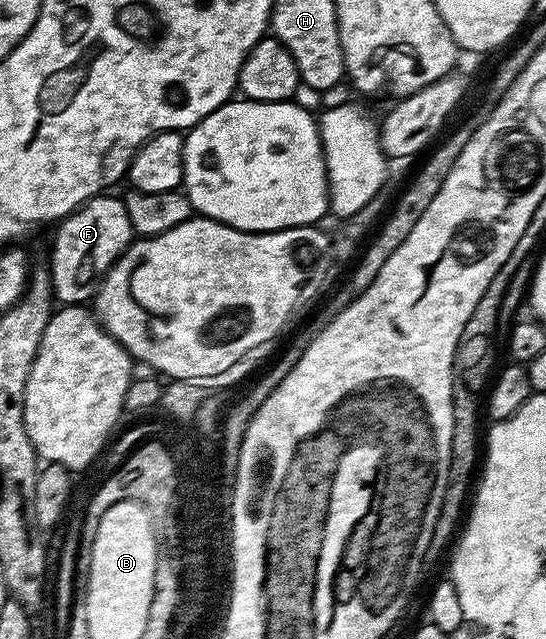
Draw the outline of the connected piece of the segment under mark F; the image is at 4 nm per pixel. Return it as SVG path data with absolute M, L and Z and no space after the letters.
M105 191L98 197L91 197L85 205L80 205L70 216L64 218L55 226L56 238L52 241L52 291L57 302L64 305L84 305L95 298L97 286L104 280L110 267L128 250L134 240L134 232L126 207L119 196L111 197L111 192Z

